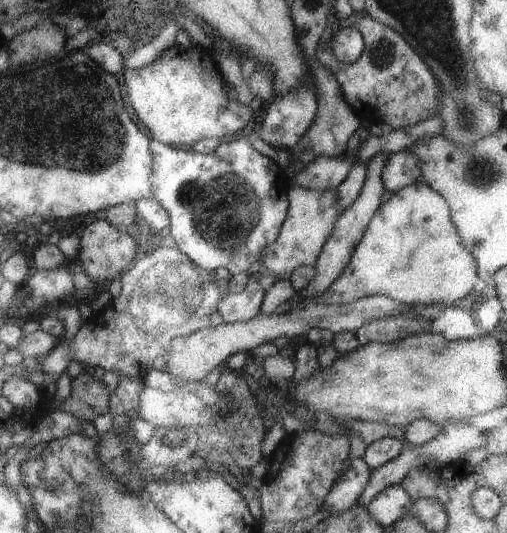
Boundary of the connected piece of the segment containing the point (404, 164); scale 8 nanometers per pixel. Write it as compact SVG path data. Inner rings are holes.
M402 149L394 154L389 154L381 174L381 183L384 190L392 194L402 187L418 182L416 178L420 174L419 158Z

